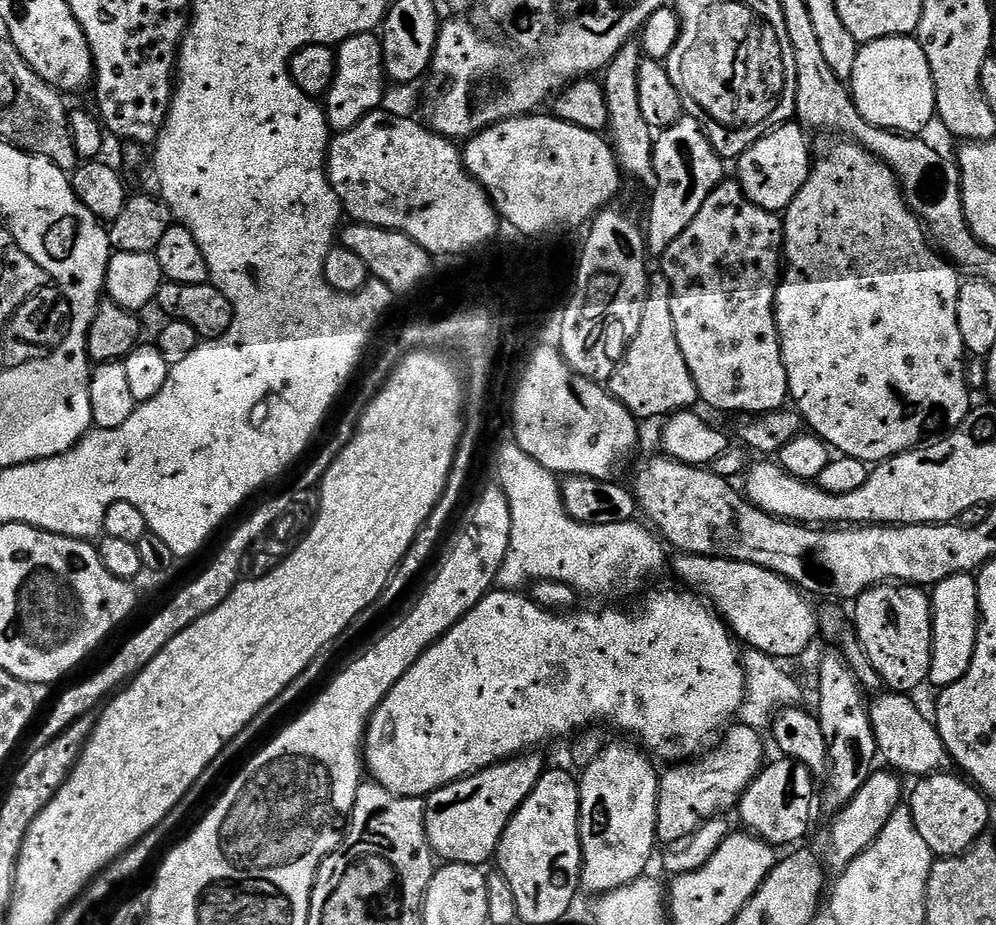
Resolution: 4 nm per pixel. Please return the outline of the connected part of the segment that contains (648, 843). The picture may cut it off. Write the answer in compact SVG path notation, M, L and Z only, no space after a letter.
M609 743L599 759L592 761L579 777L580 849L584 855L584 863L580 869L580 887L585 893L613 892L641 879L647 873L644 871L652 860L652 851L658 848L656 807L660 797L660 776L658 771L656 772L657 765L635 743L633 744Z

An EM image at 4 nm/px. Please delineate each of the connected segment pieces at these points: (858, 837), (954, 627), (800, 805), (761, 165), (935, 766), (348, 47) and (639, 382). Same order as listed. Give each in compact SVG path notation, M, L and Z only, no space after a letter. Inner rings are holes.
M873 771L868 781L858 790L858 794L854 794L852 801L835 813L836 821L828 828L828 849L824 852L825 862L835 870L847 867L854 858L858 858L863 851L867 850L878 838L883 827L890 822L896 808L902 804L901 777L895 771L883 771Z
M965 574L946 578L931 589L930 599L932 601L932 661L930 662L927 683L933 684L936 690L943 690L954 682L958 682L958 678L962 678L968 673L970 662L974 658L976 629L980 627L980 603L976 589L976 576Z
M777 759L777 764L769 763L760 775L748 785L740 797L738 813L745 829L751 835L758 836L767 844L795 845L808 832L808 823L812 820L812 783L814 777L806 766L797 760Z
M799 123L779 124L775 130L766 133L754 146L750 146L735 161L736 176L740 188L750 202L762 206L762 210L783 214L790 202L802 190L810 171L808 140L805 129Z
M891 690L875 697L868 709L868 717L876 735L876 751L881 761L885 760L889 769L903 774L905 777L923 778L941 771L946 761L944 743L935 723L920 713L913 697Z
M367 32L354 38L344 40L335 49L336 73L332 85L322 97L324 116L328 119L329 129L339 134L358 126L362 118L366 118L381 107L384 100L384 55L379 35Z
M658 270L653 271L648 278L648 296L644 300L638 332L634 334L622 362L606 381L606 387L613 398L622 402L622 406L626 406L626 410L630 410L630 414L640 422L652 420L655 416L667 418L674 412L691 409L692 403L697 403L694 378L690 378L690 366L686 366L686 358L682 358L682 350L678 347L678 334L674 334L674 317L670 315L670 288L666 278Z

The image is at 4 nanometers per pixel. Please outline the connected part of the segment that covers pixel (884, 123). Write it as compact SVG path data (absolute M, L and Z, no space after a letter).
M891 36L860 44L850 60L850 91L858 114L879 128L920 134L936 113L934 81L922 46L912 36Z

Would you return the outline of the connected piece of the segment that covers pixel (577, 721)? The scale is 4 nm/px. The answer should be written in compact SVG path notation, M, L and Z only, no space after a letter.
M664 588L661 592L650 593L645 598L644 605L633 616L627 616L624 612L604 612L599 616L596 612L580 612L581 610L557 614L540 608L527 595L517 594L515 591L489 592L478 602L478 606L471 608L449 632L445 632L435 644L431 644L418 657L414 666L410 666L410 670L406 670L406 674L398 678L390 694L386 694L384 701L376 708L376 713L368 722L368 730L364 733L362 745L362 760L367 771L368 768L372 771L371 779L395 796L424 798L431 792L445 788L447 784L453 784L455 780L461 780L463 776L471 776L472 773L479 772L481 768L489 768L492 764L499 764L501 760L511 760L513 756L531 753L539 744L546 743L551 736L570 735L571 737L589 726L599 725L599 720L609 720L618 731L633 732L634 735L640 736L639 743L657 761L676 762L681 757L692 758L703 753L709 747L708 739L715 732L723 733L726 726L733 723L734 717L743 706L744 667L738 659L738 650L736 652L738 644L728 625L699 595L688 590L680 591L684 592Z

